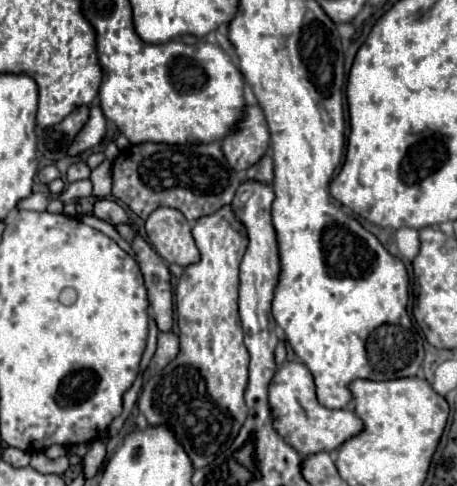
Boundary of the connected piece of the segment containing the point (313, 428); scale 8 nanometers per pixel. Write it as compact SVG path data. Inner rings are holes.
M285 363L277 369L269 385L269 405L273 409L273 425L277 433L295 447L303 457L315 455L319 451L335 451L347 439L363 431L363 421L353 409L327 409L317 401L315 383L311 371L303 363Z

